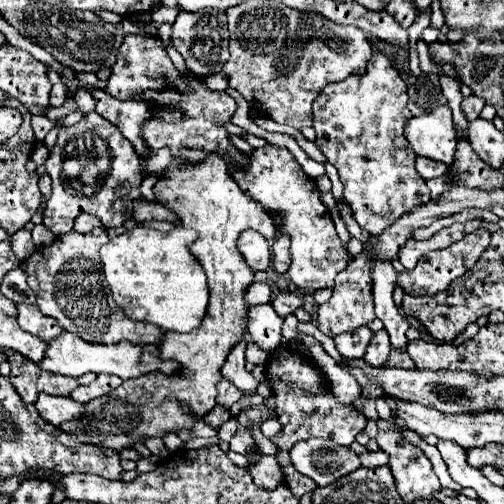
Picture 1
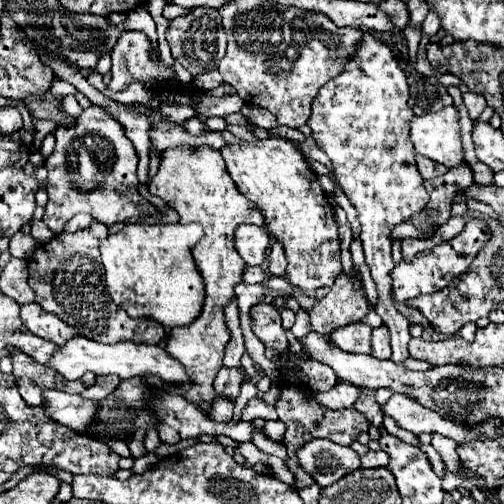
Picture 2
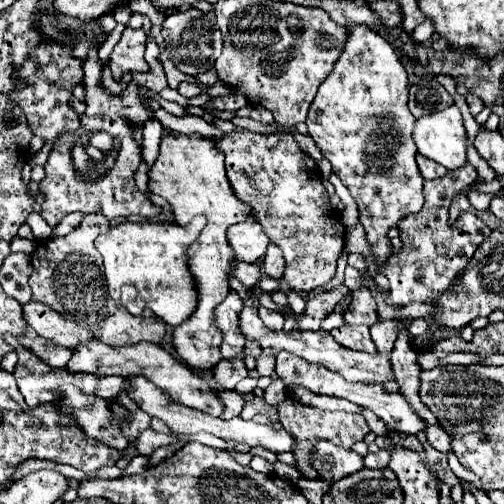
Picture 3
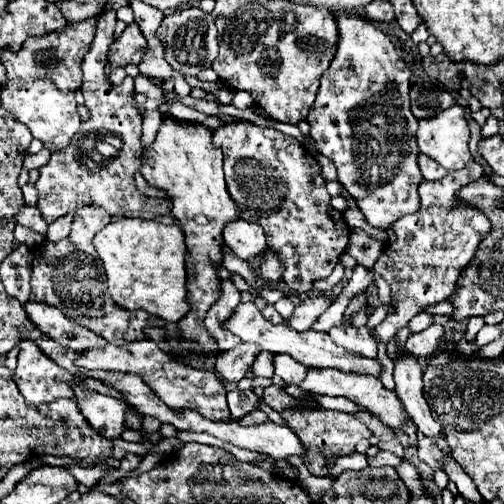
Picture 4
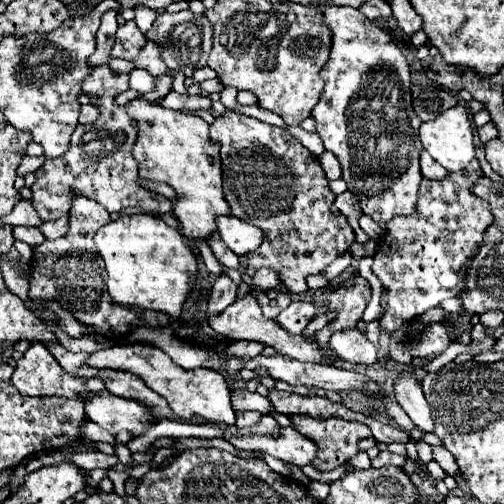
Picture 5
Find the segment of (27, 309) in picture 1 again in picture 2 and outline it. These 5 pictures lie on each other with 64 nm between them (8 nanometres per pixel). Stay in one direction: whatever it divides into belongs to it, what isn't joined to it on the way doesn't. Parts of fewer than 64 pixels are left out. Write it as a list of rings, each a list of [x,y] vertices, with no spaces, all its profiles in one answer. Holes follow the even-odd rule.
[[[36,302],[20,306],[20,320],[32,334],[36,334],[44,340],[50,340],[58,346],[66,344],[72,336],[78,336],[76,328],[68,326],[58,316],[54,316],[50,312],[44,312],[40,308],[40,304],[36,304]]]

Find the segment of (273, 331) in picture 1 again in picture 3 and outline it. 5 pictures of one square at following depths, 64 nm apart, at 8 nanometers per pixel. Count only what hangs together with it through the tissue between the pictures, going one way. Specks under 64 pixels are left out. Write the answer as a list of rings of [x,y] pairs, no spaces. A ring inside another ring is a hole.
[[[258,306],[256,310],[258,310],[258,316],[264,320],[266,328],[272,328],[274,332],[276,332],[276,330],[282,330],[282,326],[284,326],[284,318],[282,318],[278,312],[272,312],[272,310],[264,308],[264,306]]]

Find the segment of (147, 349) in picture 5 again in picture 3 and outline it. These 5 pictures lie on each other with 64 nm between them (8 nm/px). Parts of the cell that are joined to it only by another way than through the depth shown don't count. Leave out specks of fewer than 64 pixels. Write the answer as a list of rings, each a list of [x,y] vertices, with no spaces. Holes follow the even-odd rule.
[[[88,340],[84,344],[78,344],[76,348],[72,348],[72,356],[68,360],[68,364],[64,366],[70,374],[78,374],[78,372],[90,372],[96,376],[108,376],[108,374],[116,374],[122,378],[130,378],[130,376],[144,376],[150,382],[154,382],[156,386],[164,388],[166,394],[174,400],[180,402],[184,406],[202,410],[210,416],[220,416],[224,412],[224,404],[216,398],[214,390],[198,390],[198,388],[208,388],[206,386],[206,378],[200,372],[194,372],[192,368],[188,368],[184,362],[176,360],[170,352],[166,352],[162,346],[152,344],[152,342],[138,342],[138,344],[130,344],[130,346],[108,346],[100,340]]]

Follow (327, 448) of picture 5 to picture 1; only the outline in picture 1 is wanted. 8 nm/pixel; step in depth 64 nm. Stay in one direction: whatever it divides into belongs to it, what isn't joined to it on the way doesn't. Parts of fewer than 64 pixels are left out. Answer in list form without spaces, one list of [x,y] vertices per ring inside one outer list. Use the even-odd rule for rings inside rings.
[[[278,346],[274,352],[270,352],[266,360],[266,380],[276,398],[276,414],[278,414],[278,422],[282,424],[280,436],[272,438],[272,442],[278,448],[276,456],[286,474],[286,484],[296,498],[312,494],[316,490],[316,484],[314,480],[308,480],[308,476],[296,472],[296,468],[288,458],[290,448],[298,440],[306,440],[306,438],[330,438],[340,446],[350,446],[356,434],[362,432],[366,426],[364,414],[360,414],[352,404],[348,406],[338,404],[334,400],[330,384],[320,384],[320,376],[316,376],[316,370],[312,368],[312,364],[314,362],[308,356],[300,354],[290,346]]]

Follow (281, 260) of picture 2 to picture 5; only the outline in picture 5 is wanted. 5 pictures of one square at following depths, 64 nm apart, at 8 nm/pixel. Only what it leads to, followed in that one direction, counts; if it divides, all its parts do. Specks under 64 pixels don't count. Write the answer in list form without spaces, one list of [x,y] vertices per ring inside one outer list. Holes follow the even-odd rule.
[[[260,268],[254,276],[254,284],[260,284],[260,288],[268,288],[272,284],[280,284],[276,272],[272,272],[270,268]]]

